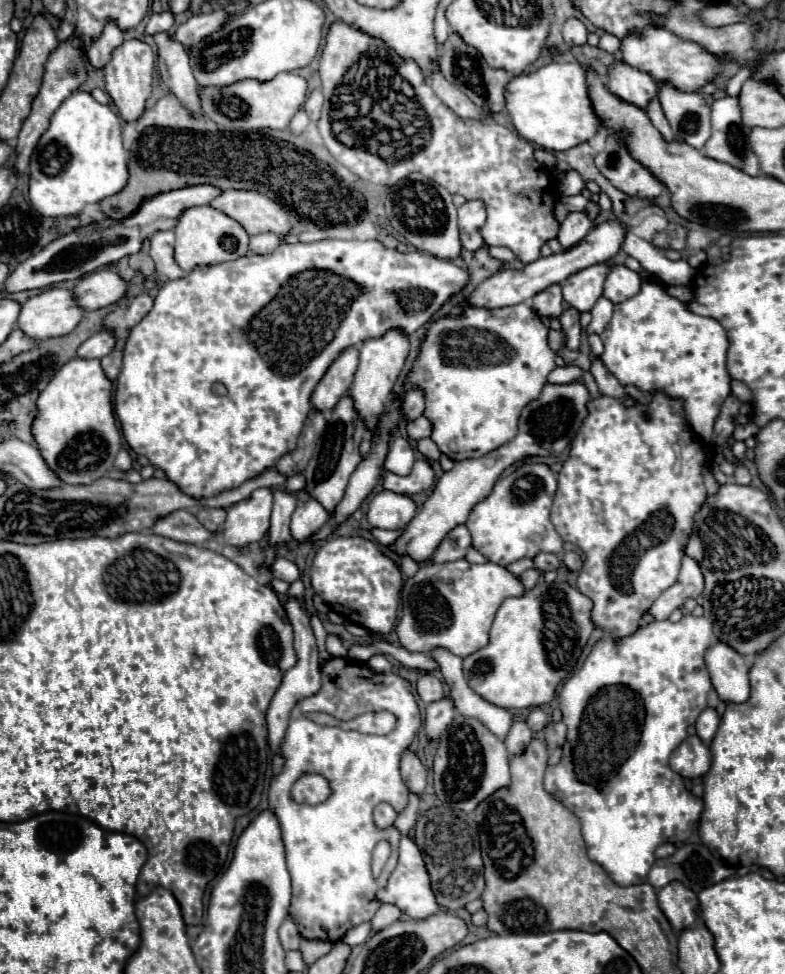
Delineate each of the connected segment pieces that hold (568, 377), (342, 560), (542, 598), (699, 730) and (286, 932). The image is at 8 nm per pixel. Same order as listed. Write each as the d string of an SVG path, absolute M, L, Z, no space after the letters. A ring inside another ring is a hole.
M562 366L562 368L554 368L548 376L548 382L550 384L568 384L568 382L574 382L576 378L580 378L584 372L576 366Z
M334 536L326 540L312 562L312 588L314 592L330 606L330 610L338 612L346 622L358 624L368 628L372 634L386 636L396 626L398 602L400 602L400 588L402 588L402 572L398 564L384 554L384 550L368 538L362 536Z
M540 582L520 598L502 602L490 630L490 644L464 658L464 676L468 686L486 702L500 708L534 708L544 706L554 698L558 684L574 670L584 644L592 634L592 600L572 588L568 582Z
M706 708L698 720L696 720L696 734L704 740L704 742L710 742L712 736L716 734L716 728L720 724L720 716L716 714L714 708Z
M288 916L284 920L284 924L280 926L280 942L282 942L282 948L284 950L298 950L298 944L300 944L300 934L298 934L298 928L294 924L294 920Z

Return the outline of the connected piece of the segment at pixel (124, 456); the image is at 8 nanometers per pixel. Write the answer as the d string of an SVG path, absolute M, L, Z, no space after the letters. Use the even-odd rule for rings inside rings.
M120 450L118 456L116 456L116 462L114 462L114 468L122 470L122 472L128 472L134 468L134 458L130 454L130 450Z

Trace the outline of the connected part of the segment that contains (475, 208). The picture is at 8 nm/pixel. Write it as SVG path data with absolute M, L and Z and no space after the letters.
M472 200L458 208L458 228L460 228L460 240L466 250L478 250L484 240L480 236L480 228L486 222L486 208L484 202Z

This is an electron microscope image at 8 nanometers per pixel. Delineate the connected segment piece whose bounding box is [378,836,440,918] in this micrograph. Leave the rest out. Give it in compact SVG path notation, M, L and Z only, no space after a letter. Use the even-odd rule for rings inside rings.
M402 836L402 840L400 840L400 860L398 860L398 866L392 872L392 876L388 880L388 886L378 890L378 900L398 906L410 918L428 918L428 916L440 912L440 906L436 904L436 896L432 892L428 870L424 868L424 858L422 858L418 846L414 844L414 840L410 840L408 836Z

